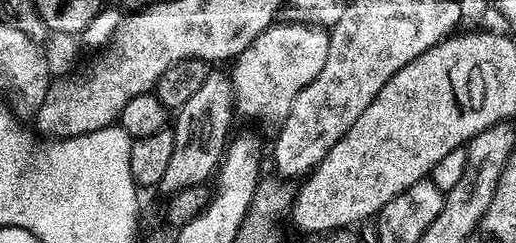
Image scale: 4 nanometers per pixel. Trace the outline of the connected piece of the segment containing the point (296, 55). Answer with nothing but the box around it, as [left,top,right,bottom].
[229,22,329,123]

